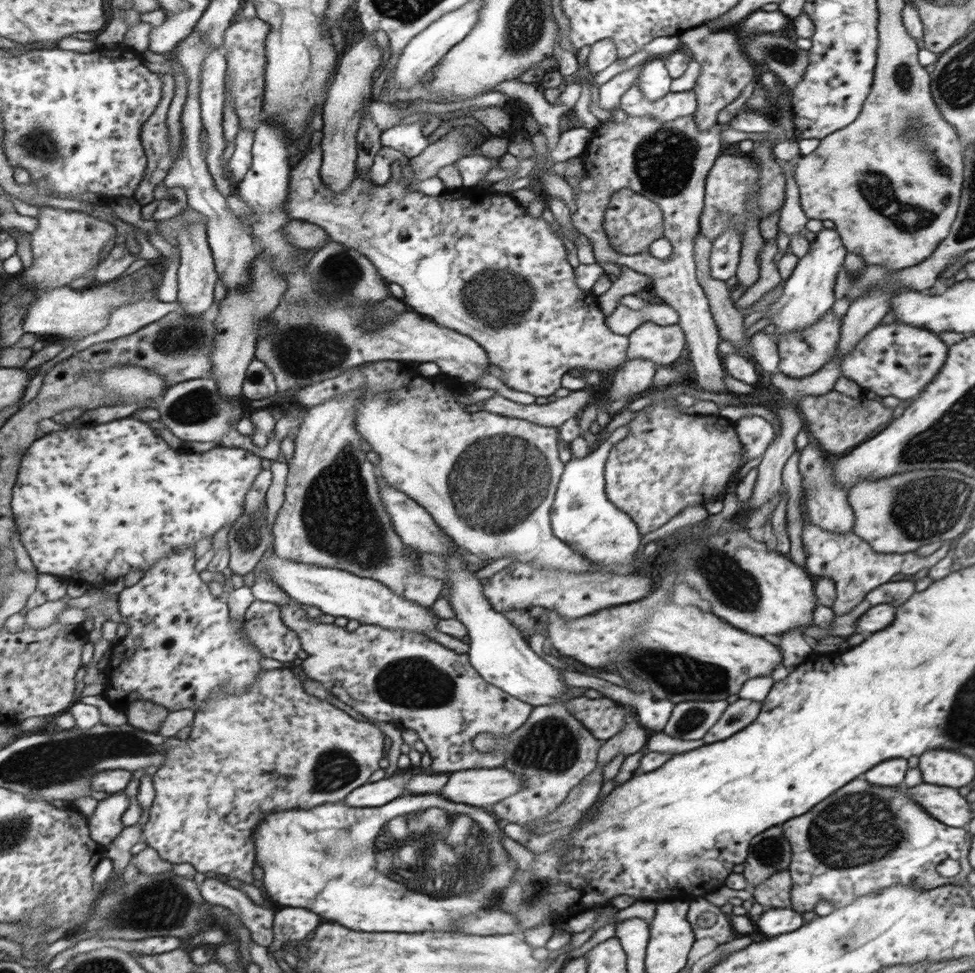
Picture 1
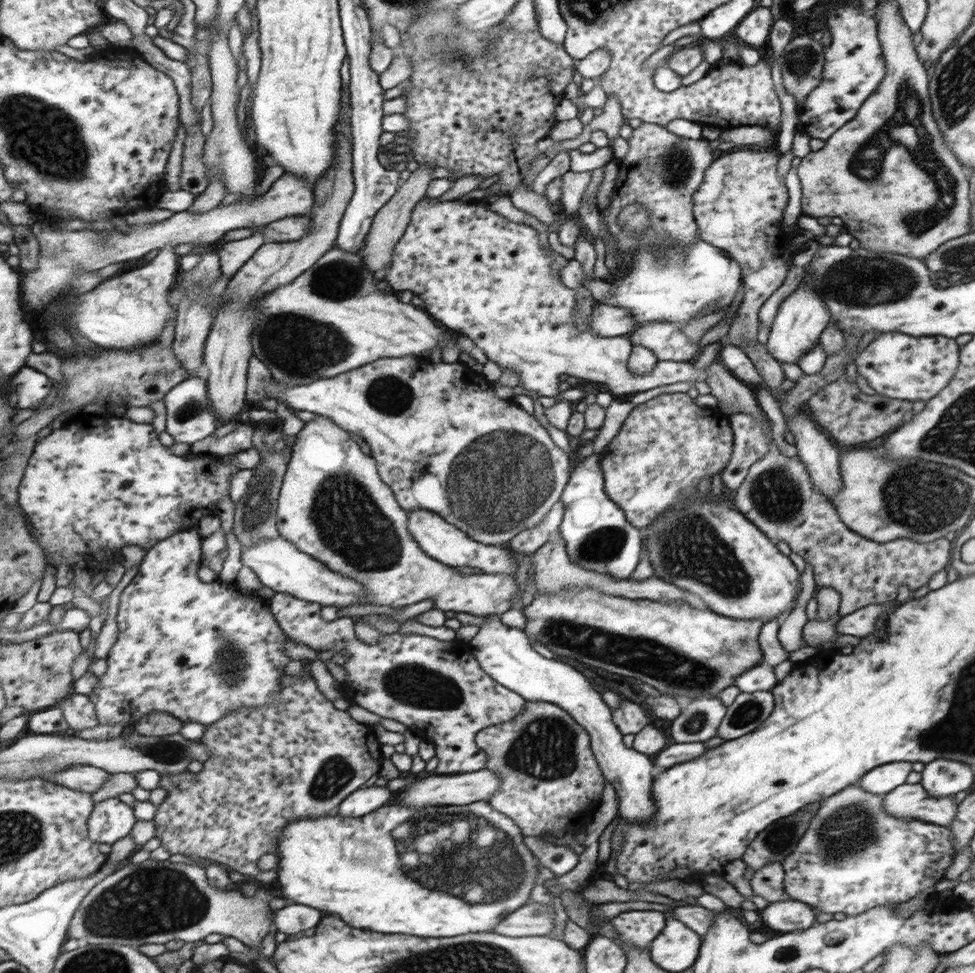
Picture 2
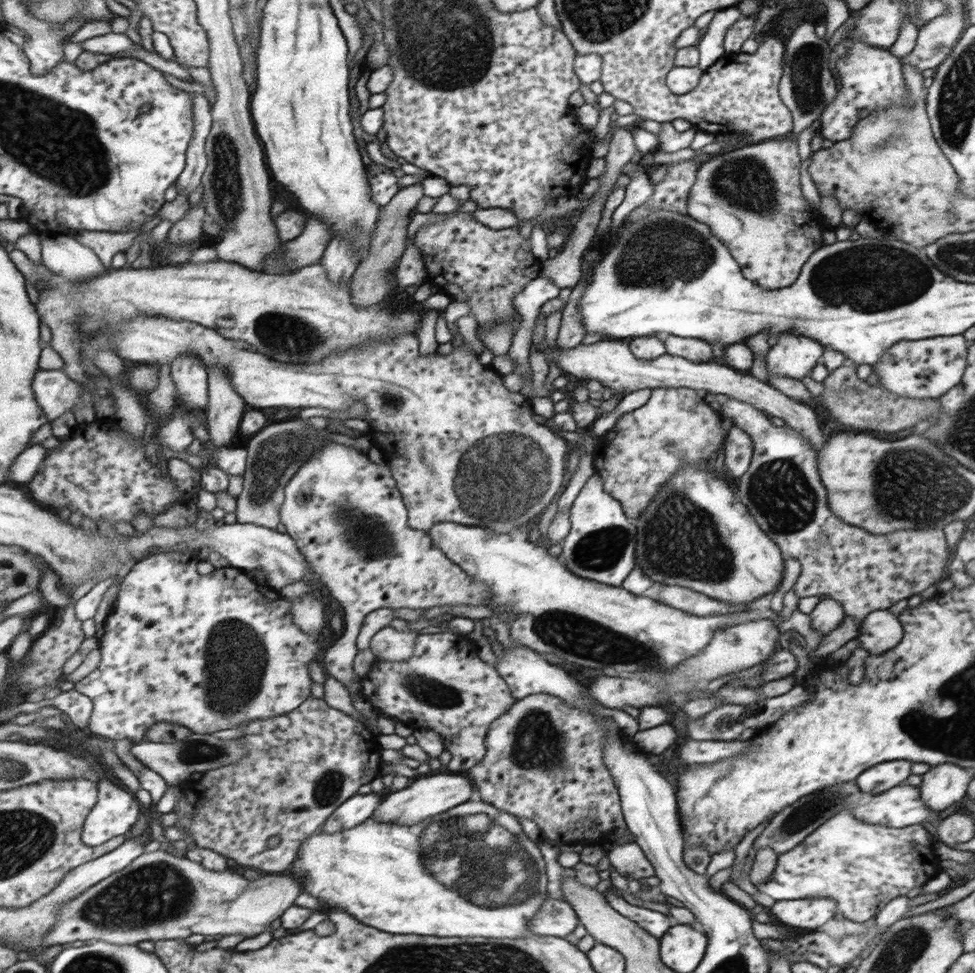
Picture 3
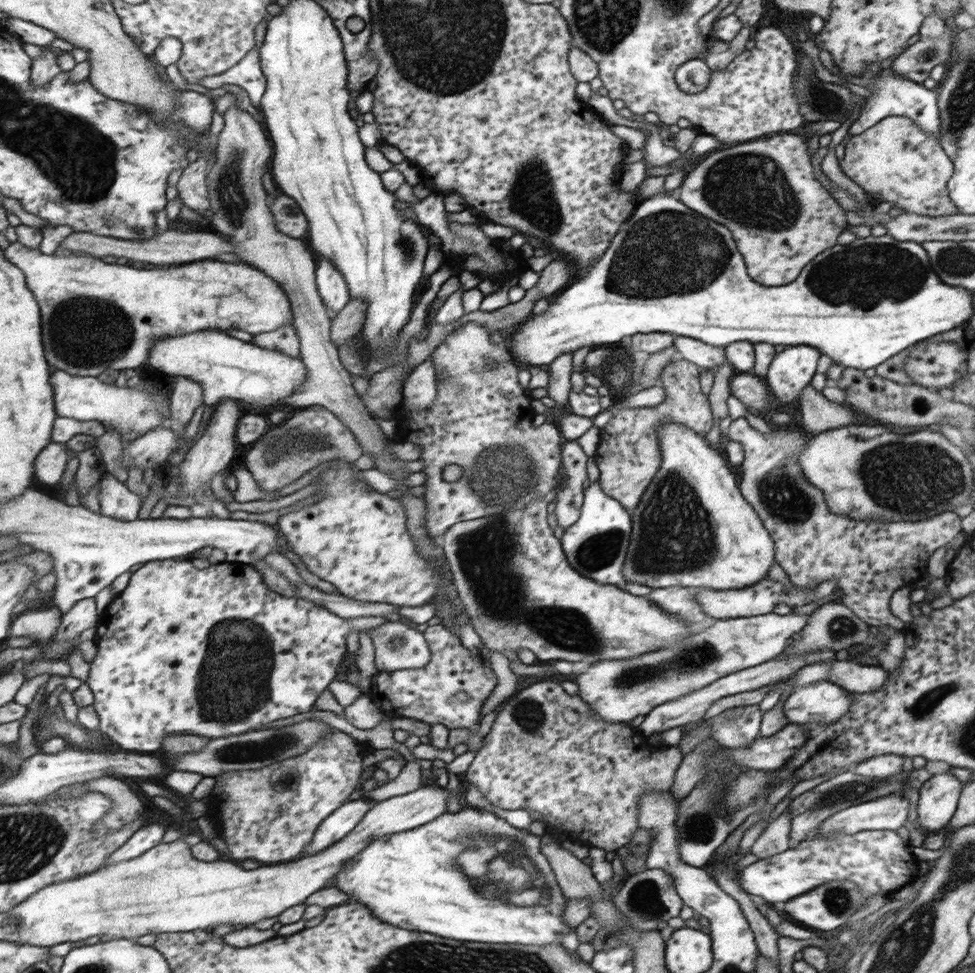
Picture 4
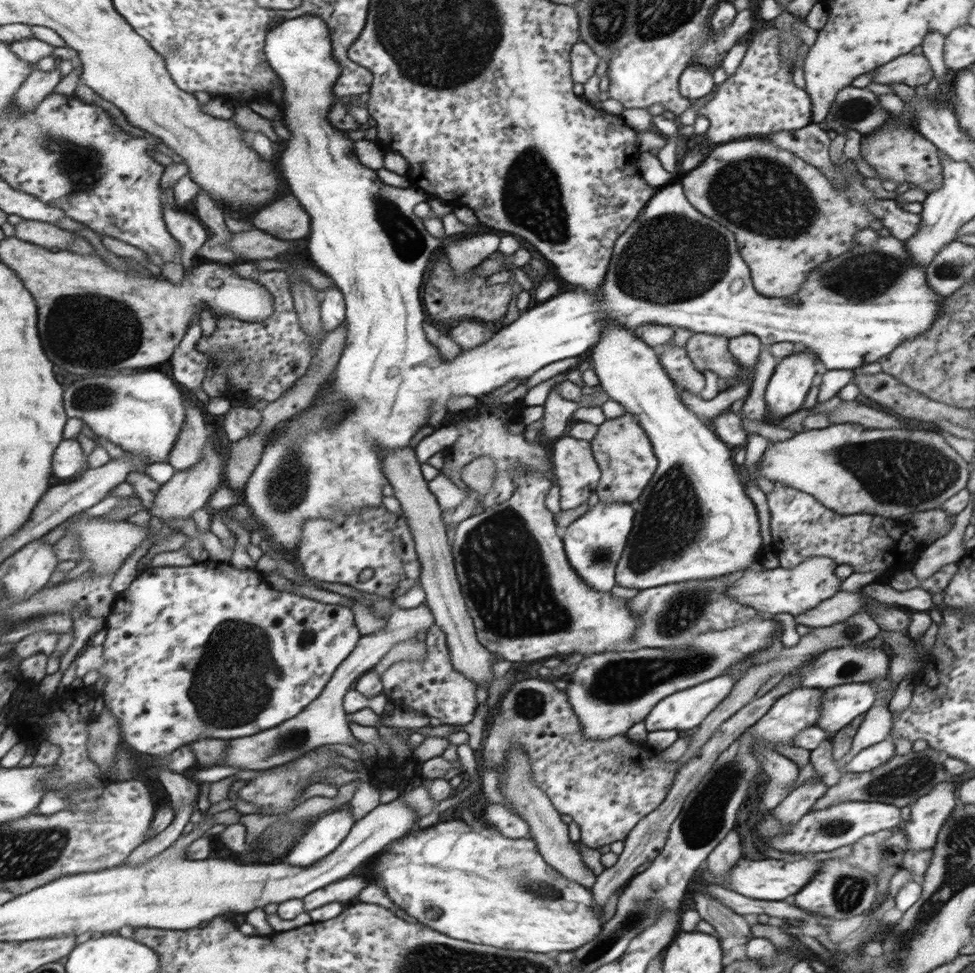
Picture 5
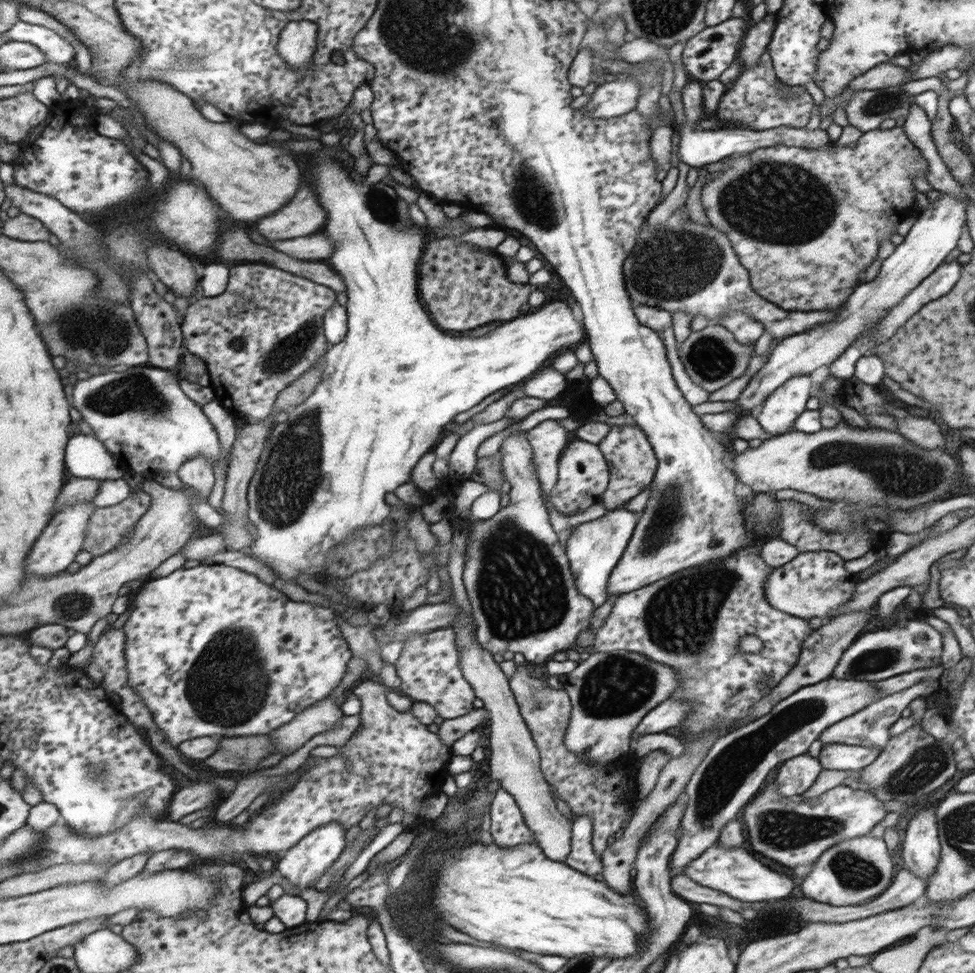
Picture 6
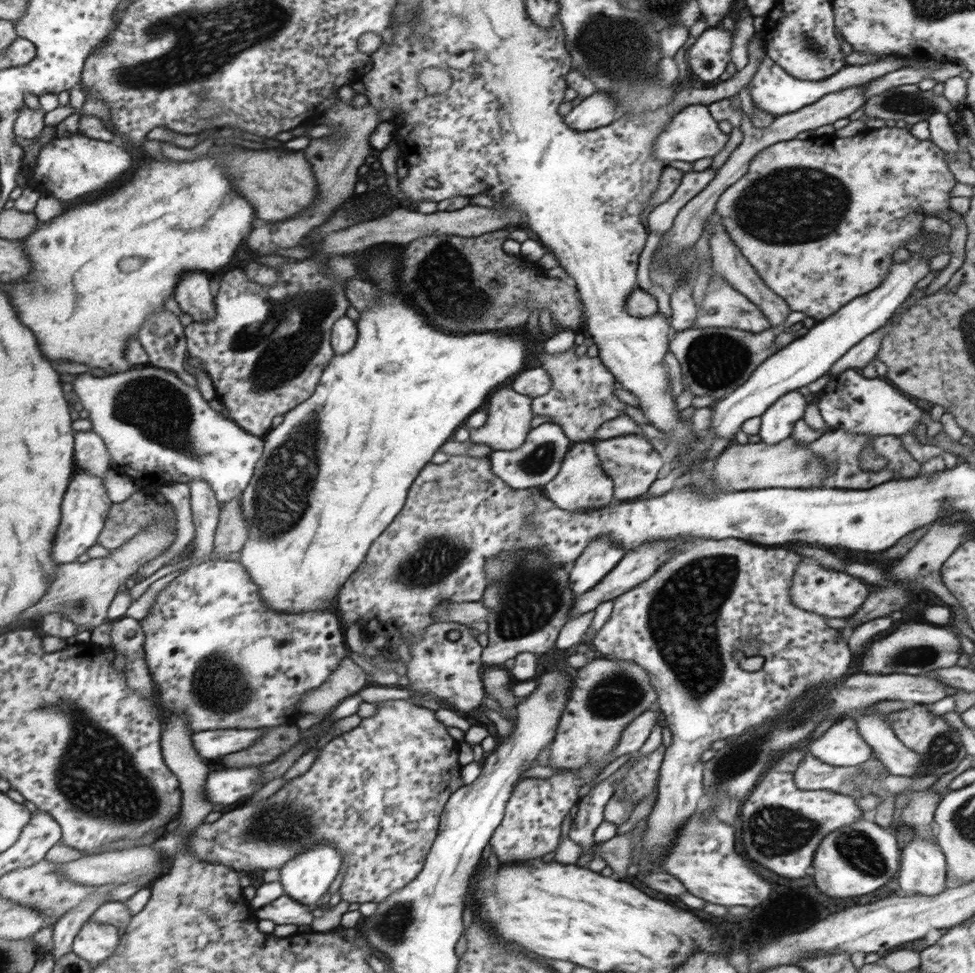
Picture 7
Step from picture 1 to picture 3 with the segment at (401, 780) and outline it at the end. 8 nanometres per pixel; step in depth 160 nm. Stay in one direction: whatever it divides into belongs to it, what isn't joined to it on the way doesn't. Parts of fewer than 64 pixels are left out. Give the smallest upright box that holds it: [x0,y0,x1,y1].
[321,791,384,834]

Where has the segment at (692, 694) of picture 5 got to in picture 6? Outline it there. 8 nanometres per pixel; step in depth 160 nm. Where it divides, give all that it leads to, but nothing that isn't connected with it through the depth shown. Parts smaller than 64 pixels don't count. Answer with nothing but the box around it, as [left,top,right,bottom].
[632,698,691,736]

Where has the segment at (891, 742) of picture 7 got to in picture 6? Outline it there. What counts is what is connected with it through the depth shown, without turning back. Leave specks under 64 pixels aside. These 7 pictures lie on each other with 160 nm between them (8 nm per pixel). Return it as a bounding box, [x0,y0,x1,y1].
[819,680,940,751]

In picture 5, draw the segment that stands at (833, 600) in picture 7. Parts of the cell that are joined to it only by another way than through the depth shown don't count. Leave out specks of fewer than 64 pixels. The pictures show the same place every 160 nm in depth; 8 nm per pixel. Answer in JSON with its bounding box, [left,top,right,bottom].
[724,556,841,617]

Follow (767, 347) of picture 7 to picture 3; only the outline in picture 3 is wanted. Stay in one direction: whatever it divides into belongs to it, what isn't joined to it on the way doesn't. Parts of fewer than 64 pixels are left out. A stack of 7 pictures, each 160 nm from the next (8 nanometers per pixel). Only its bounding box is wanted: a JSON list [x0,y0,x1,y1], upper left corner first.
[652,333,713,363]

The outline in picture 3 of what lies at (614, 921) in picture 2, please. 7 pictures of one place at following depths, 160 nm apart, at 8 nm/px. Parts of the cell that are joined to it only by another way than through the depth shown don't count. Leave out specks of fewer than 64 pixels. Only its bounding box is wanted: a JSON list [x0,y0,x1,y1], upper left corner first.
[604,888,671,939]

